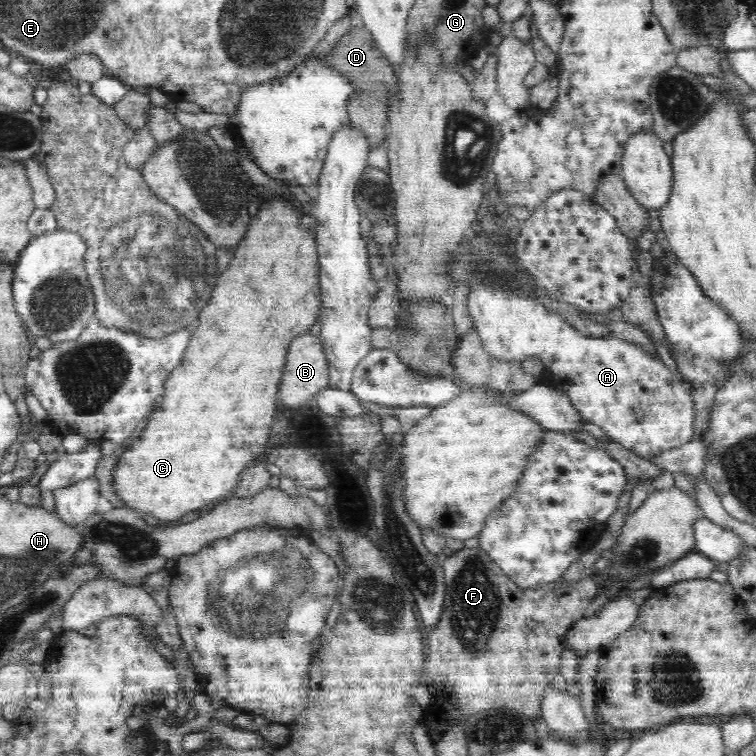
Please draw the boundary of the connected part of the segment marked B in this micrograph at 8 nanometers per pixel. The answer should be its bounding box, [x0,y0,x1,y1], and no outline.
[277,332,329,409]

